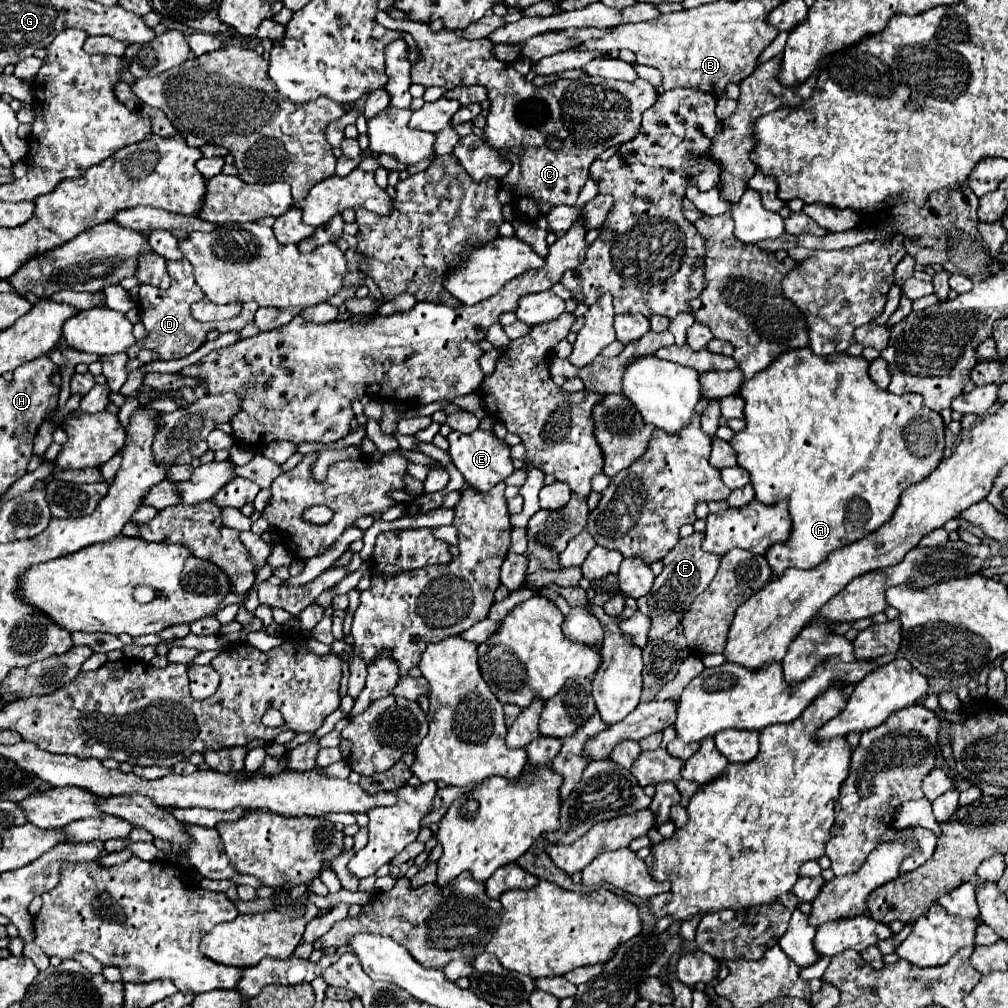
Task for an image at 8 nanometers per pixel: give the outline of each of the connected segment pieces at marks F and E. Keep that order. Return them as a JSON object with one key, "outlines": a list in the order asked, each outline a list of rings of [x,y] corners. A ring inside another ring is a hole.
{"outlines":[[[[692,533],[690,537],[680,539],[678,545],[662,559],[664,571],[656,577],[652,591],[638,599],[638,611],[652,617],[650,633],[668,633],[670,629],[674,629],[680,617],[684,615],[684,611],[690,607],[690,603],[714,579],[720,565],[720,557],[714,553],[702,551],[702,539],[704,539],[704,533]]],[[[476,429],[476,431],[468,433],[468,435],[452,431],[448,435],[448,443],[450,443],[448,453],[450,453],[454,465],[464,475],[464,479],[472,487],[476,487],[478,491],[488,491],[488,489],[492,489],[492,485],[504,481],[506,477],[510,477],[514,473],[512,459],[510,459],[510,445],[506,445],[502,439],[498,439],[492,431]]]]}

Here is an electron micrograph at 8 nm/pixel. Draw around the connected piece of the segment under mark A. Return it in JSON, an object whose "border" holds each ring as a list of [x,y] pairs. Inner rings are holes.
{"border":[[[808,347],[788,349],[788,351],[780,353],[770,363],[770,367],[756,373],[750,381],[746,381],[740,387],[740,397],[746,403],[746,407],[744,407],[746,429],[736,433],[730,441],[730,445],[732,445],[732,449],[736,451],[736,457],[738,457],[738,467],[742,467],[750,473],[750,483],[756,491],[758,501],[762,501],[764,505],[786,501],[788,509],[790,509],[790,517],[794,521],[790,539],[786,543],[772,545],[766,553],[766,559],[770,561],[770,567],[772,567],[774,575],[782,575],[782,571],[788,569],[788,567],[812,569],[822,559],[826,559],[828,553],[836,551],[838,547],[844,547],[846,543],[858,541],[864,535],[868,535],[870,531],[876,531],[882,523],[890,521],[904,487],[908,487],[912,483],[918,483],[924,477],[928,477],[932,473],[932,469],[936,469],[938,463],[942,461],[942,453],[944,453],[944,421],[942,421],[942,415],[928,409],[922,403],[922,397],[918,397],[918,395],[892,395],[890,391],[878,389],[878,385],[868,375],[868,365],[870,363],[864,357],[852,357],[848,353],[834,353],[834,355],[828,355],[828,357],[818,357],[818,355],[810,353]]]}

